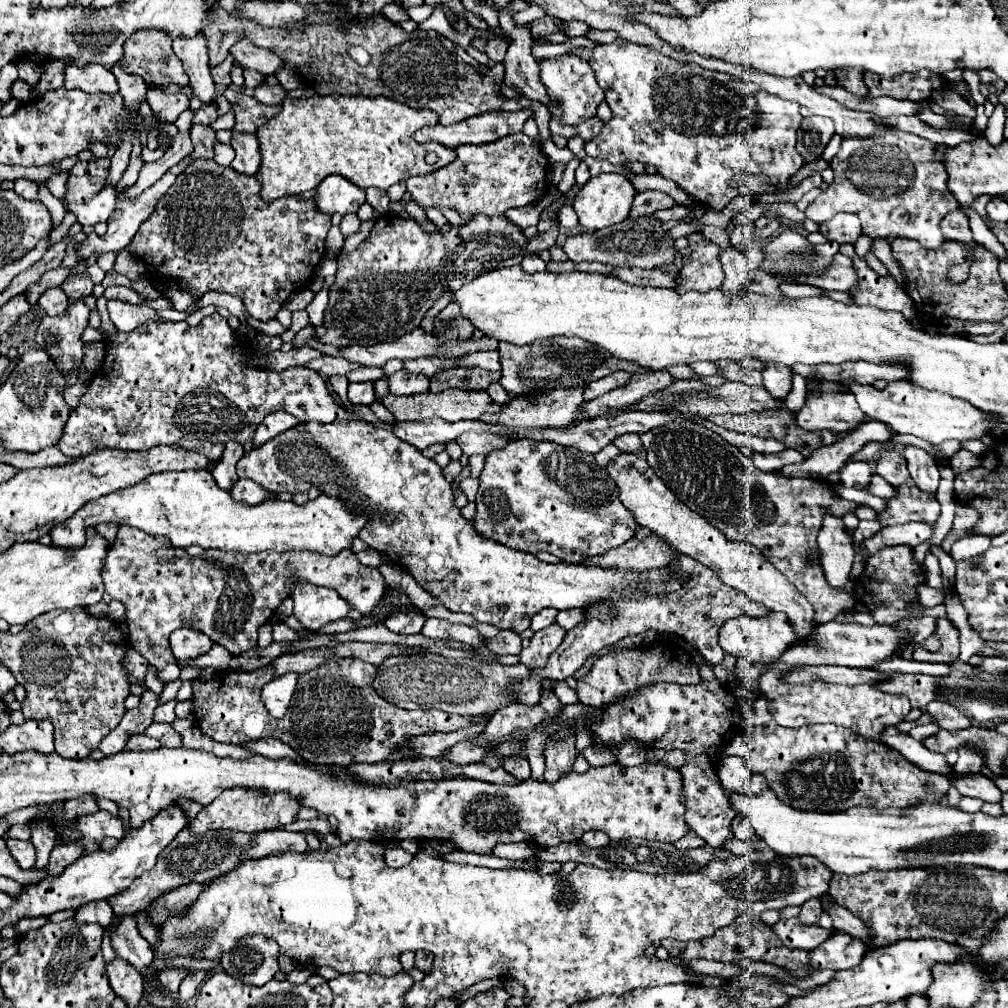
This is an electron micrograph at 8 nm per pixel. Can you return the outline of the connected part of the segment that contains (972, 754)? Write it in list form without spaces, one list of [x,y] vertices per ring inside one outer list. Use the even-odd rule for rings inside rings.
[[[967,746],[967,750],[959,750],[959,760],[953,766],[953,770],[957,776],[961,776],[963,772],[979,772],[981,766],[983,766],[981,752],[977,748],[971,750],[971,746]]]

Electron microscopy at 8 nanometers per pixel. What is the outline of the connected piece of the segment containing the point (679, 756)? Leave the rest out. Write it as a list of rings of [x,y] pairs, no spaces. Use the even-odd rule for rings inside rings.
[[[679,750],[667,752],[667,754],[663,756],[663,764],[665,764],[667,768],[673,768],[673,770],[679,770],[683,762],[685,762],[685,752],[679,752]]]

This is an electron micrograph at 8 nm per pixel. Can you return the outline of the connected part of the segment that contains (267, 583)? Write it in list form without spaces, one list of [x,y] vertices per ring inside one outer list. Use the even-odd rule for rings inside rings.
[[[121,526],[115,538],[113,548],[109,550],[105,572],[103,572],[105,592],[111,598],[117,598],[127,608],[127,626],[131,646],[157,670],[157,678],[165,684],[179,678],[177,660],[169,648],[169,634],[177,628],[193,628],[207,634],[215,644],[225,646],[229,652],[239,654],[251,648],[257,648],[257,630],[265,622],[271,620],[277,606],[291,596],[293,584],[315,584],[337,590],[337,594],[349,602],[351,608],[359,610],[361,614],[369,612],[377,600],[381,600],[387,584],[377,568],[363,566],[351,550],[341,552],[333,560],[325,556],[313,556],[313,552],[285,552],[277,556],[277,552],[257,552],[257,554],[237,554],[237,552],[223,552],[223,550],[205,550],[201,556],[187,556],[181,548],[171,548],[167,538],[163,536],[149,536],[143,530]]]

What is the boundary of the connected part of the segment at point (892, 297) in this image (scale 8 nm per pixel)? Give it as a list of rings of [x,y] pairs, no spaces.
[[[841,244],[839,252],[853,260],[853,266],[857,270],[857,286],[849,292],[855,304],[869,304],[877,306],[881,310],[897,310],[905,318],[917,316],[913,300],[903,292],[903,288],[895,282],[893,276],[879,276],[873,272],[863,258],[855,253],[854,245]]]

